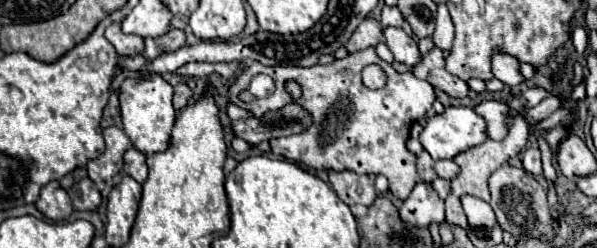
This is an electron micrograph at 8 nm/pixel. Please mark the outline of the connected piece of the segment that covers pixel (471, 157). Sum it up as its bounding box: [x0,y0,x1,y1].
[446,99,558,229]

